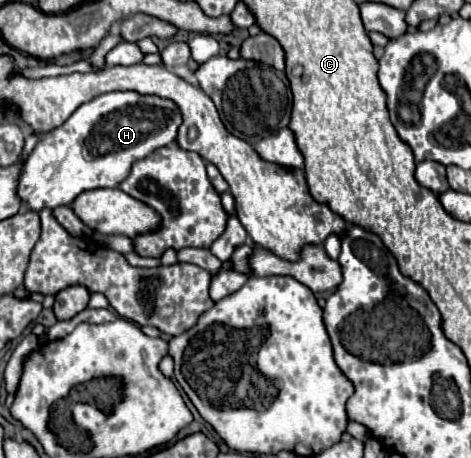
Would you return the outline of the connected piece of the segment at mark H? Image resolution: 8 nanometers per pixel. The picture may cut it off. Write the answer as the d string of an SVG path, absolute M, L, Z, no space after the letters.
M110 92L82 104L60 128L42 134L34 152L26 158L18 196L34 212L42 208L70 206L78 194L96 188L116 188L136 160L176 140L182 116L174 102L134 92Z

